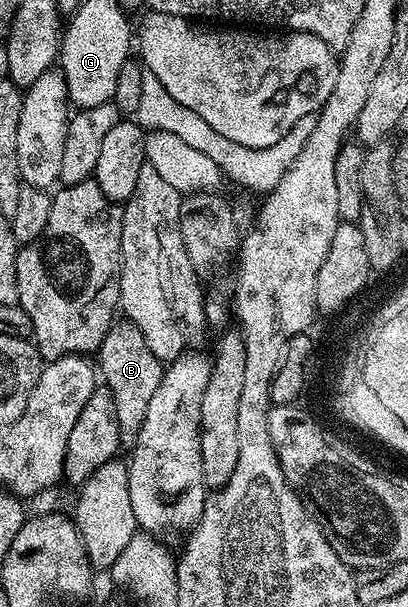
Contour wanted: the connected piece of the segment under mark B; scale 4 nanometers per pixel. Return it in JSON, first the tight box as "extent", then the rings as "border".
{"extent":[97,319,165,442],"border":[[[119,319],[112,324],[110,331],[97,350],[97,369],[101,374],[102,384],[111,392],[113,407],[117,411],[119,436],[124,442],[134,442],[141,431],[141,423],[145,423],[145,411],[149,411],[149,401],[161,387],[161,379],[165,368],[149,351],[149,343],[145,343],[145,335],[137,331],[132,321]]]}

